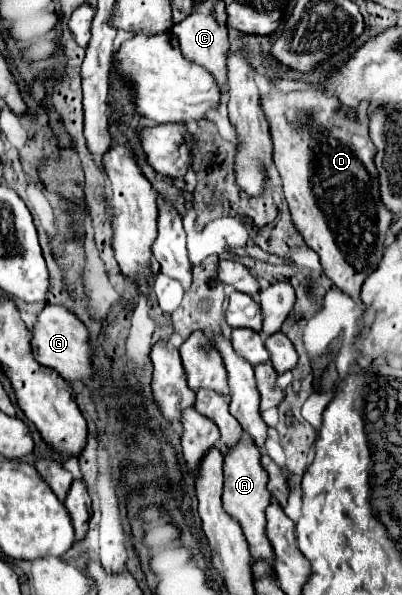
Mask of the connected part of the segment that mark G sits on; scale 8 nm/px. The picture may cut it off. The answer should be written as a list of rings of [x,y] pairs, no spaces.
[[[46,305],[42,309],[32,329],[32,351],[34,351],[34,359],[40,365],[56,369],[66,381],[74,381],[74,379],[86,381],[92,373],[88,329],[72,311],[68,311],[62,305]]]

